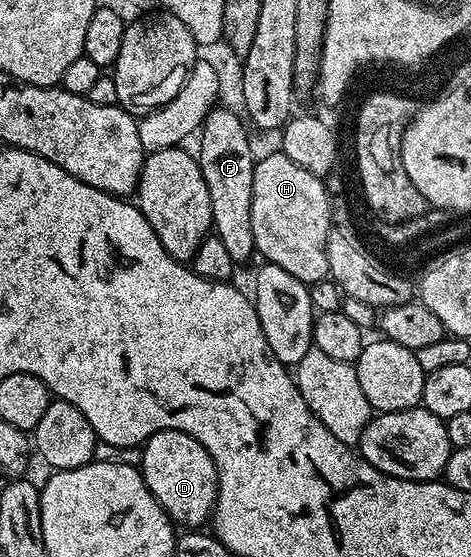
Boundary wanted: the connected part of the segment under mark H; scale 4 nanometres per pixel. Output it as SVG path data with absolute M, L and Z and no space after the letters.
M281 152L257 160L252 177L252 237L254 250L284 273L315 285L329 276L326 242L332 230L330 195L325 182Z

